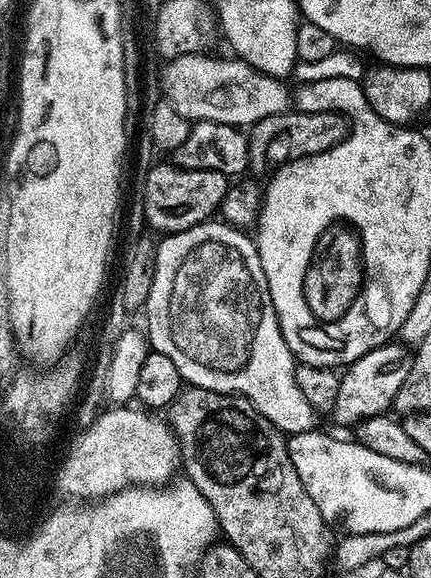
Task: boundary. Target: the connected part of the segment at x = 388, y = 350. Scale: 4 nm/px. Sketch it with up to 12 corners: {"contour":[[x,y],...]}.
{"contour":[[388,343],[342,370],[339,425],[387,413],[412,354]]}

